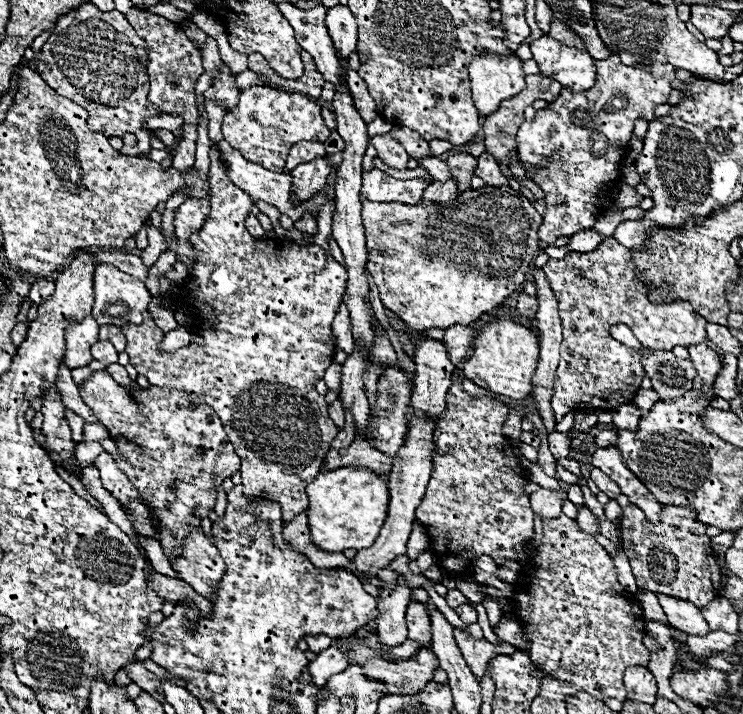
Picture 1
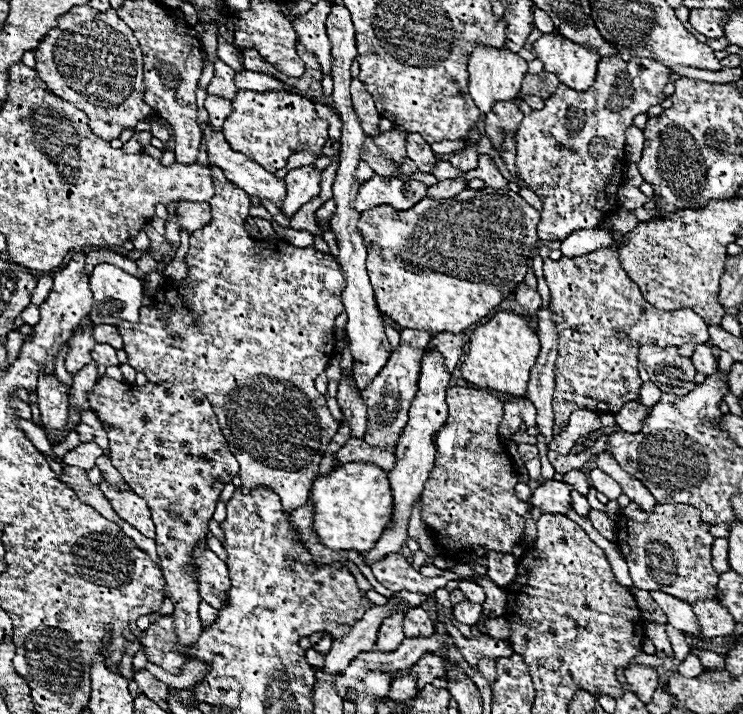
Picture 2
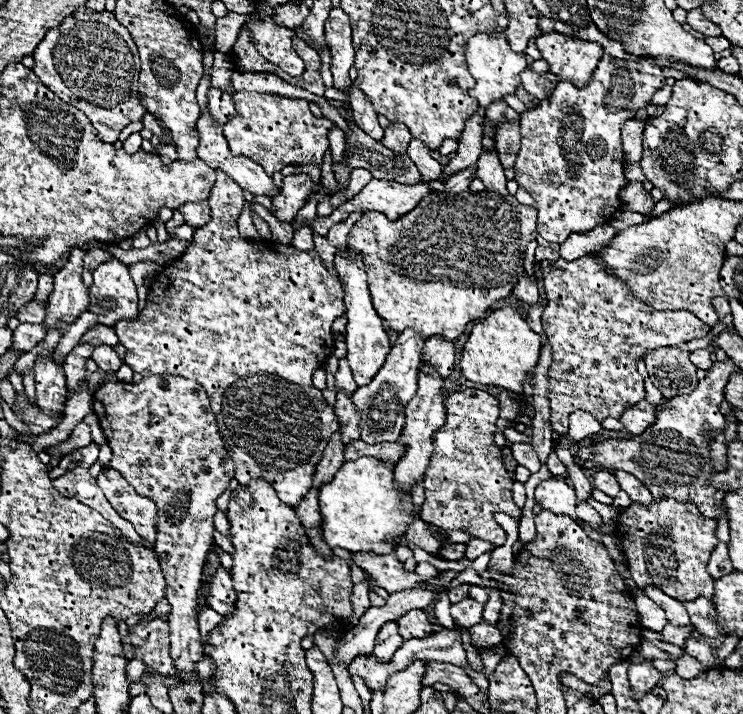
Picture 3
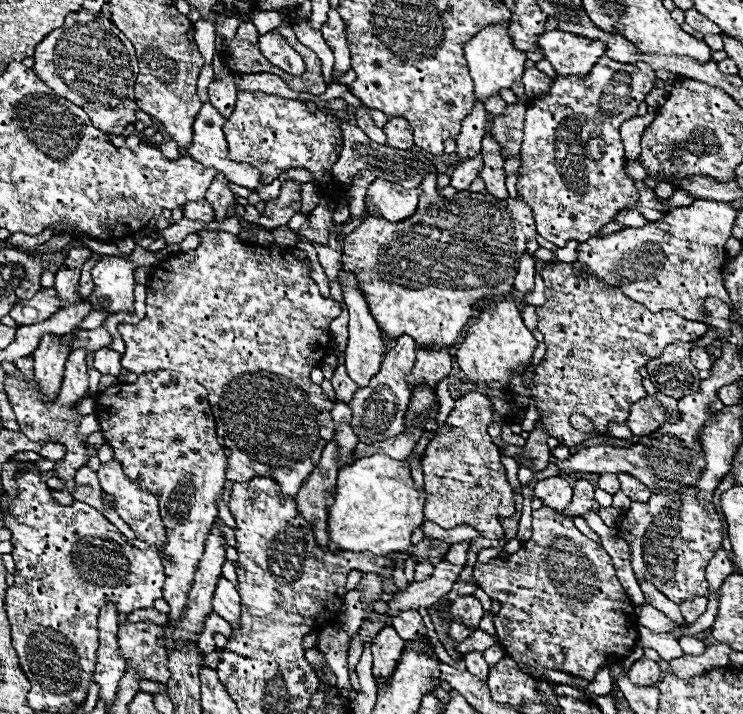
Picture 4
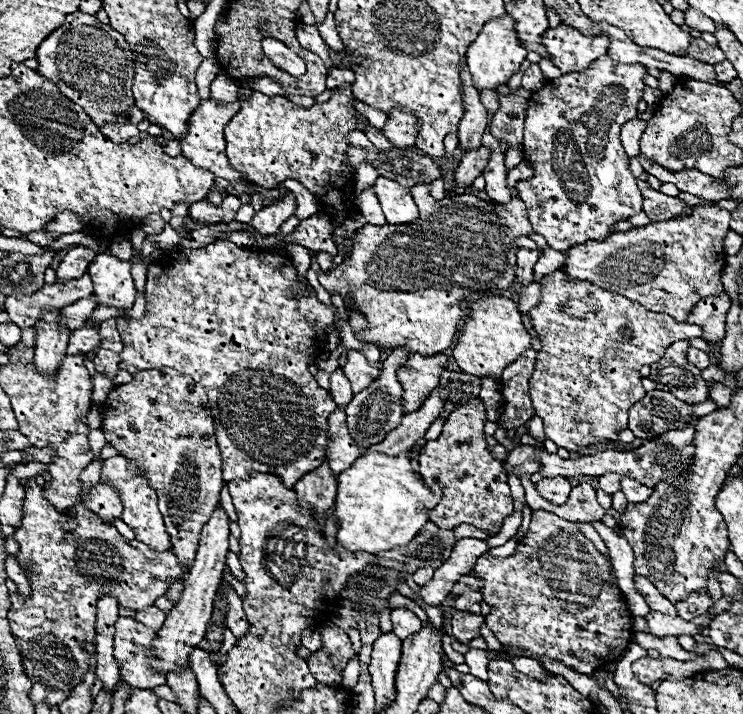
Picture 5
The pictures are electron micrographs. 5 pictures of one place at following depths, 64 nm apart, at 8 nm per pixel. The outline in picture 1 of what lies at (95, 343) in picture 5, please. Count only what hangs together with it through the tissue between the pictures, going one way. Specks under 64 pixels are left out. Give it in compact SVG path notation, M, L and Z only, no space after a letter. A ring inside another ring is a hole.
M102 324L102 326L100 326L100 336L98 336L98 338L112 342L118 352L124 352L124 348L126 348L126 338L124 338L122 330L120 330L120 328L114 328L114 326L110 326L110 324Z

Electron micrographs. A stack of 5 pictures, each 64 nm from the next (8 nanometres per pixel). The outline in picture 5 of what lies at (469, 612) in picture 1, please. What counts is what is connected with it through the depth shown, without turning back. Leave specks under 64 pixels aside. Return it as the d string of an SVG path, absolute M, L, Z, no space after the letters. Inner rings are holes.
M466 592L456 598L456 610L480 614L480 602L482 602L482 592Z

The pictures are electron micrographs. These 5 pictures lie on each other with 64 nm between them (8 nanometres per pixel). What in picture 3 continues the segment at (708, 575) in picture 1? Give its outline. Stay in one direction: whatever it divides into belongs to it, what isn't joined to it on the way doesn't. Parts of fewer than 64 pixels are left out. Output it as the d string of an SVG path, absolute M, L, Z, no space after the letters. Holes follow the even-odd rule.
M654 498L650 506L632 504L630 508L626 508L616 522L616 536L624 546L626 560L638 588L654 586L654 588L660 588L664 594L672 596L674 600L686 602L698 596L706 596L706 598L714 596L714 580L708 576L706 564L716 544L720 542L716 538L716 528L718 528L718 522L712 518L704 518L702 512L696 508L696 504L678 502L674 498L660 498L660 500Z

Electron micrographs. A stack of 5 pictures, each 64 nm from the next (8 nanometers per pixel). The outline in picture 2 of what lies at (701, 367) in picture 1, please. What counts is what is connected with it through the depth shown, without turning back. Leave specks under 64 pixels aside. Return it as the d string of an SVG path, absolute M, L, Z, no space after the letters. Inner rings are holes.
M698 344L698 346L696 346L696 350L694 350L694 354L692 354L692 362L694 362L696 370L702 372L702 374L706 374L706 376L710 376L710 372L718 370L718 362L716 362L716 358L712 356L710 346L706 346L706 344Z

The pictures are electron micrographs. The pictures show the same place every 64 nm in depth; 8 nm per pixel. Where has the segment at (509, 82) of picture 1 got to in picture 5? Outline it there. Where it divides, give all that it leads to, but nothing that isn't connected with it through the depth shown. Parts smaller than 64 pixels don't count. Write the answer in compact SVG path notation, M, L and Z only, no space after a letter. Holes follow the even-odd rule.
M504 14L502 18L492 18L482 26L478 38L468 46L466 62L468 62L470 74L474 76L476 88L494 90L500 84L506 84L510 76L520 70L520 64L524 62L526 54L528 50L524 50L522 42L518 40L518 32L514 30L514 20L508 14Z

